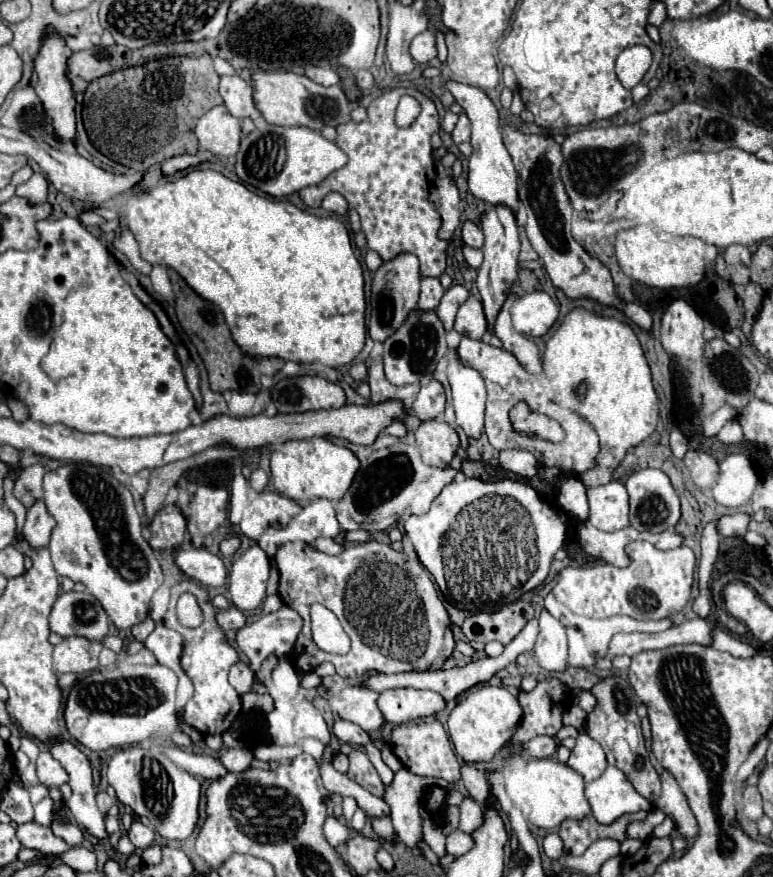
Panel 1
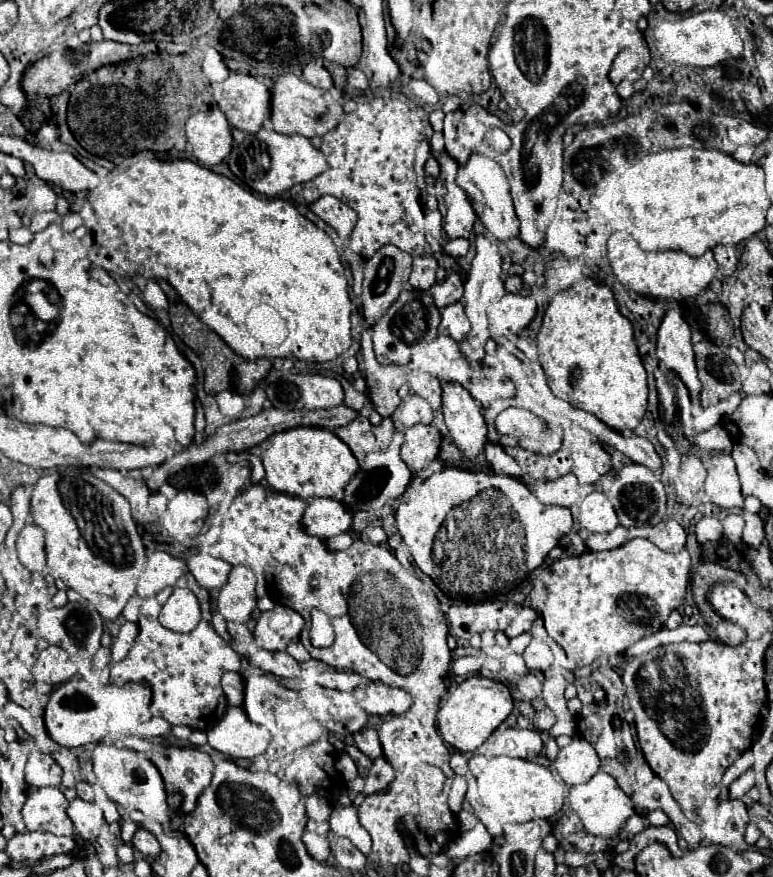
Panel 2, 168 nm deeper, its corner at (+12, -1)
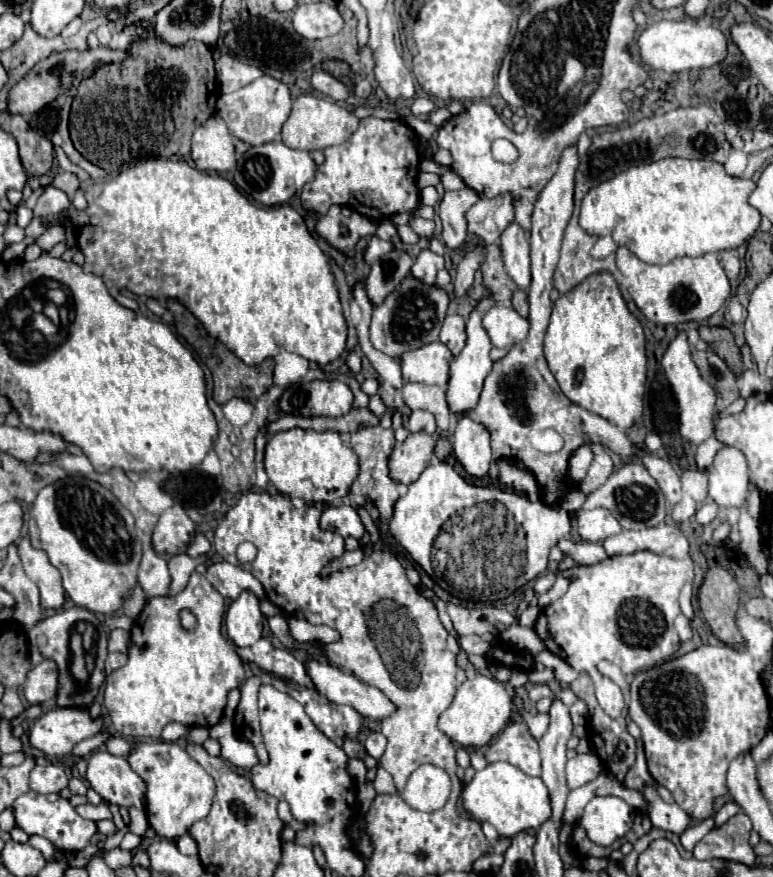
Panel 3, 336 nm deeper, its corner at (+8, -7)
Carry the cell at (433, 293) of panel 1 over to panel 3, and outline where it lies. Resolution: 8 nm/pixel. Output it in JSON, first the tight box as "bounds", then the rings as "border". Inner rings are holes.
{"bounds":[412,248,444,284],"border":[[[426,248],[414,260],[412,276],[416,276],[418,280],[422,280],[426,284],[434,284],[436,282],[436,272],[438,272],[440,264],[444,264],[444,256],[434,254],[430,248]]]}

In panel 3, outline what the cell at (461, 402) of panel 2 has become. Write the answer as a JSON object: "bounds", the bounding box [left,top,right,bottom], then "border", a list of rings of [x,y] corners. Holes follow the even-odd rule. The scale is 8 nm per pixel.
{"bounds":[452,416,492,478],"border":[[[460,416],[456,418],[452,442],[454,442],[456,460],[462,464],[466,474],[484,478],[492,462],[488,430],[482,424],[474,422],[472,418]]]}

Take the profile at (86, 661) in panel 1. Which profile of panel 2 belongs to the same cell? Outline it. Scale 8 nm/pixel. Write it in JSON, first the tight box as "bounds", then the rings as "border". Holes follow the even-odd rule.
{"bounds":[32,646,78,684],"border":[[[48,646],[46,650],[42,650],[32,668],[32,676],[38,682],[48,682],[48,684],[60,684],[72,678],[76,672],[78,672],[76,662],[72,662],[66,650],[60,646]]]}

